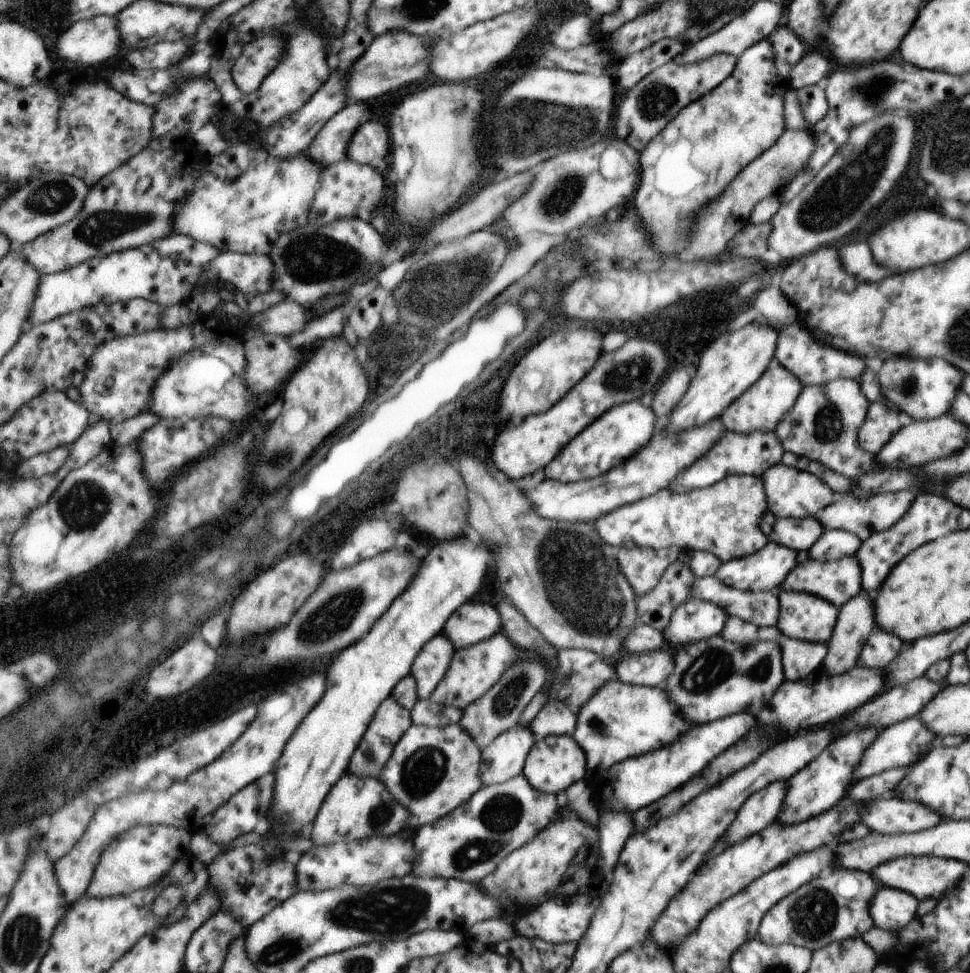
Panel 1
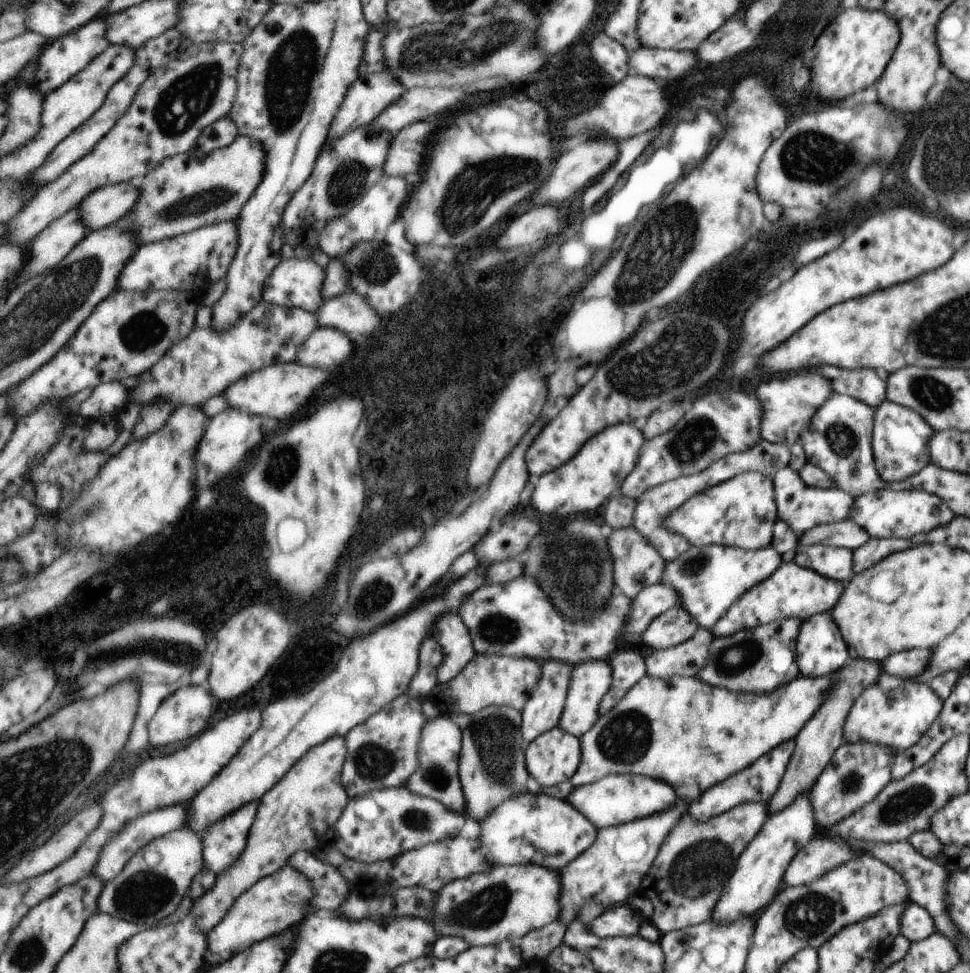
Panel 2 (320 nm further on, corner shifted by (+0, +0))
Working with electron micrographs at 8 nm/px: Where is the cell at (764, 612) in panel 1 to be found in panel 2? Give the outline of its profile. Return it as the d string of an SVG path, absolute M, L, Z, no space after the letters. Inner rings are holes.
M657 582L654 585L647 585L645 589L641 589L637 596L631 600L631 608L629 614L627 614L627 630L626 637L624 638L624 648L619 648L619 650L640 647L640 636L643 634L645 627L662 612L677 606L680 606L678 604L678 596L668 584Z

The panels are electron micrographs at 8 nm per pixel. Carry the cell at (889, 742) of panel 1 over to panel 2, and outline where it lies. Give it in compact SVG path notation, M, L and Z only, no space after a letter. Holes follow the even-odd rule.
M845 742L841 746L838 746L838 749L834 752L833 760L822 770L822 773L819 774L814 785L808 792L815 814L815 825L819 825L819 828L830 830L839 821L850 817L857 809L861 809L863 805L873 801L877 794L892 780L890 773L893 769L893 762L893 752L891 752L890 748L884 747L882 744Z

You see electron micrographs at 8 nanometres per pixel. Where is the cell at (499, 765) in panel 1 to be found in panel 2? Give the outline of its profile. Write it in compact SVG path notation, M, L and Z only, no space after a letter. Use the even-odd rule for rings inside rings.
M547 660L540 665L541 680L522 710L525 745L557 726L573 676L574 667L569 663Z

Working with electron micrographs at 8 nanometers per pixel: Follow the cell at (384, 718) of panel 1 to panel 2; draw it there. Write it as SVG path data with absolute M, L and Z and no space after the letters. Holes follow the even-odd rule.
M405 694L347 734L349 754L342 783L351 799L371 791L408 786L412 775L420 769L420 742L428 721L424 704L425 699Z

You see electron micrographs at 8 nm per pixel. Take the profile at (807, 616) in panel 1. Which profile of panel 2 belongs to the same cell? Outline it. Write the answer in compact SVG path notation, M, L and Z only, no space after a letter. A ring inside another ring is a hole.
M829 612L802 621L797 638L799 675L809 678L829 676L845 666L845 660L849 661L847 646Z

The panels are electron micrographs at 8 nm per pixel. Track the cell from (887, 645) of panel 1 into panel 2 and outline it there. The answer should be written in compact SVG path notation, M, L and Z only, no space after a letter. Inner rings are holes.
M911 649L891 654L883 662L883 672L900 679L915 679L928 668L932 650Z

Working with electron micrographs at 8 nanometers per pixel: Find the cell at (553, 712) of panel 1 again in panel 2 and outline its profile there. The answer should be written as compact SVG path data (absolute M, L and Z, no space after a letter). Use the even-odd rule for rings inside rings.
M608 660L587 661L573 666L573 676L570 678L569 692L566 694L565 708L562 710L561 720L557 726L575 738L583 737L600 716L601 700L609 692L610 682L613 680Z

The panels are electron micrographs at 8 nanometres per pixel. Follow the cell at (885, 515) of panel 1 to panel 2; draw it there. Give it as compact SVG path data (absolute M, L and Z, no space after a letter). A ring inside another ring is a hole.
M883 489L863 493L853 499L853 509L849 514L849 520L863 527L863 530L875 539L899 537L903 540L909 540L913 534L929 532L937 526L945 526L953 518L953 512L943 504L942 499L922 490Z

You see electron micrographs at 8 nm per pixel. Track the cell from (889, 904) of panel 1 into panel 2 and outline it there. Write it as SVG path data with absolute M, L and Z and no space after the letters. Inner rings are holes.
M907 902L900 918L900 932L908 941L923 941L936 931L933 918L925 908Z

